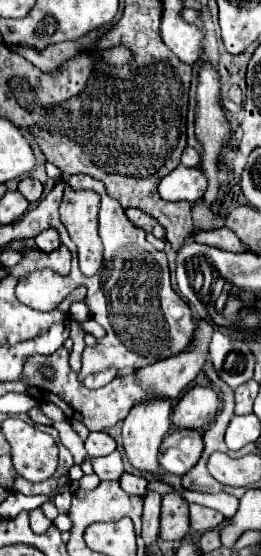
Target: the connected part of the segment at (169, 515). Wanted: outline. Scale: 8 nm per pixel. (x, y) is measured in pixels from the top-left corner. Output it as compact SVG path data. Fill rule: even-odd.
M173 490L163 496L161 504L161 538L181 540L189 532L189 504L181 492Z

